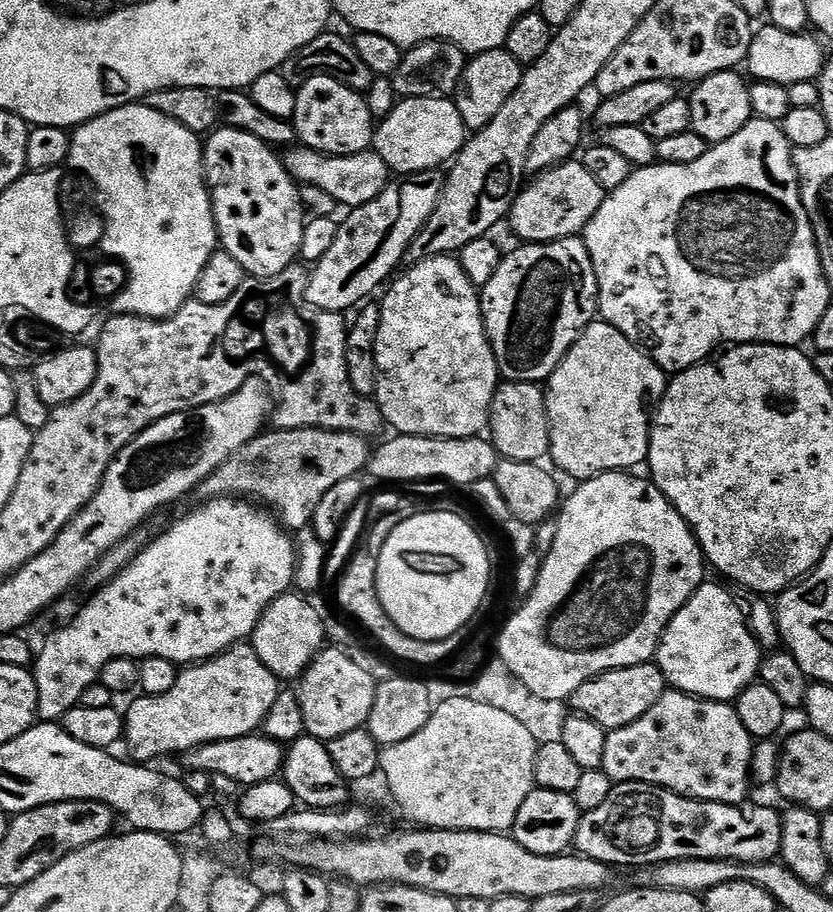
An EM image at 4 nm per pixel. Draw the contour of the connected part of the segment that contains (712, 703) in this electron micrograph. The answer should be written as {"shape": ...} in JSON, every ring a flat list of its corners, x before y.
{"shape":[[666,690,642,718,630,722,630,726,613,728,606,738,606,754,602,754,600,768,618,784,653,784,689,796,691,800,709,800,723,804,743,805,748,796,748,780,752,776,754,738,742,726,738,710,722,700,704,700,685,692]]}

